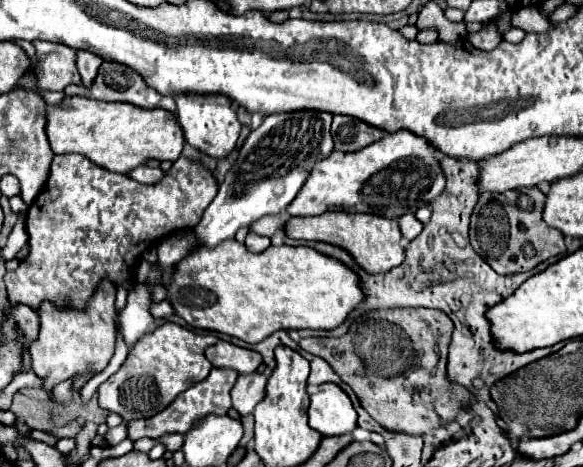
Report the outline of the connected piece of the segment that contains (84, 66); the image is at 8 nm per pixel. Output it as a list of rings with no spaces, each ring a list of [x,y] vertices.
[[[77,51],[77,69],[81,73],[81,79],[83,79],[85,87],[93,85],[95,73],[97,73],[101,63],[103,63],[101,57],[95,57],[93,53],[87,53],[87,51]]]

